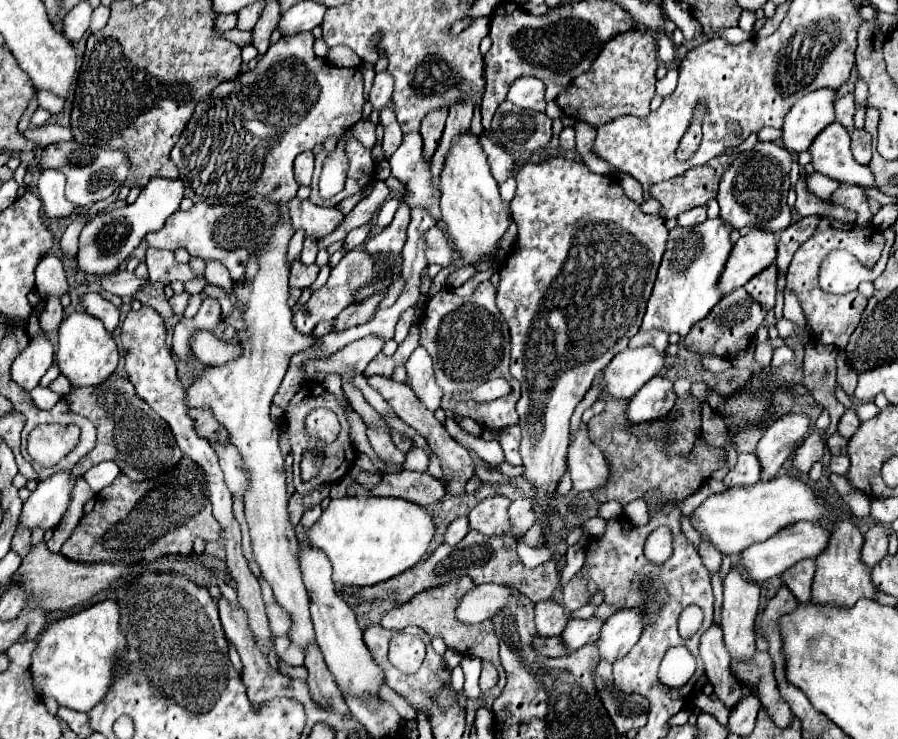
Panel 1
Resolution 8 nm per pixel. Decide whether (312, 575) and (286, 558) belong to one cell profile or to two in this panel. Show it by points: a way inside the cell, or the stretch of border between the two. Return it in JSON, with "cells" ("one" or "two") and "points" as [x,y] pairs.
{"cells":"two","points":[[299,543],[297,543],[297,563],[299,564],[302,580],[310,599],[309,609],[315,632],[315,641]]}

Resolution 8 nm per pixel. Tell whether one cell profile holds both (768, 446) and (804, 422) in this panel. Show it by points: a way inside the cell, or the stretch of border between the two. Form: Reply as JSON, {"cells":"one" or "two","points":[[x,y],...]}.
{"cells":"one","points":[[787,438]]}

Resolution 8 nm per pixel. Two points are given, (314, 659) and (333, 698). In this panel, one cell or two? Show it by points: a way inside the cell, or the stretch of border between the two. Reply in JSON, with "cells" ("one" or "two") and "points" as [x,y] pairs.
{"cells":"one","points":[[319,678]]}

